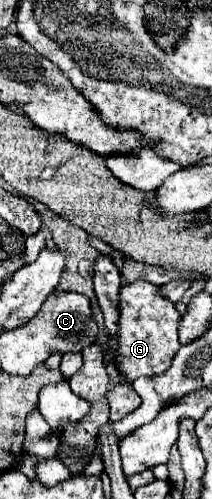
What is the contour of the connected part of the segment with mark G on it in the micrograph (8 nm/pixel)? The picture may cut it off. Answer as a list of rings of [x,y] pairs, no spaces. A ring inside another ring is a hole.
[[[135,281],[121,287],[121,303],[119,303],[119,347],[115,365],[121,373],[125,373],[127,381],[135,381],[141,375],[159,375],[171,367],[171,361],[181,347],[177,337],[177,325],[181,315],[175,305],[159,295],[159,287],[147,281]]]

